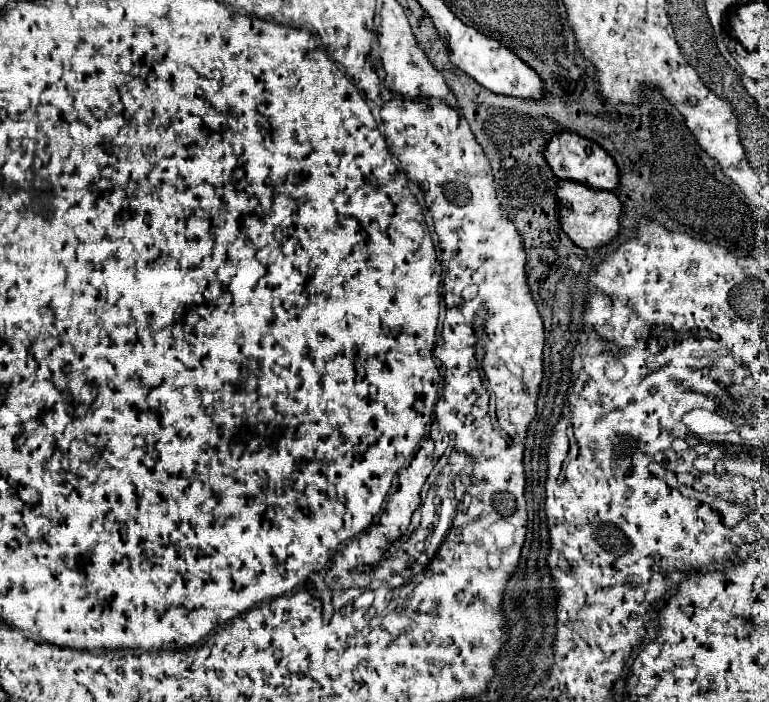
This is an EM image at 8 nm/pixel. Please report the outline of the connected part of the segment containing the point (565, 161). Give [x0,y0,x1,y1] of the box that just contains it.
[543,132,619,190]

